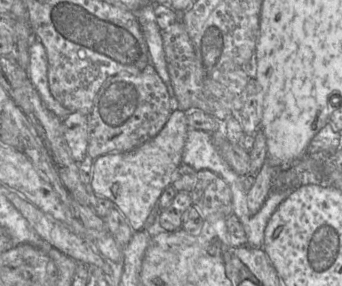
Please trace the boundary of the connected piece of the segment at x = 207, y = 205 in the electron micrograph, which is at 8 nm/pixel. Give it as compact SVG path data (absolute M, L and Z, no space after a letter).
M211 170L197 171L196 184L190 196L192 205L199 210L205 221L227 218L233 214L229 185Z

